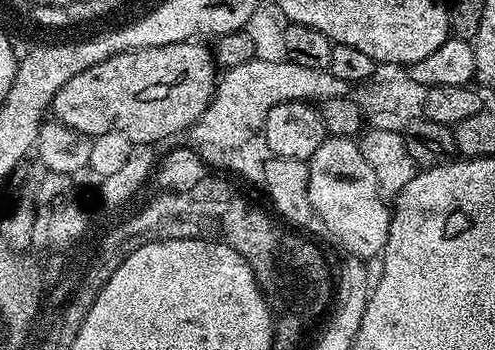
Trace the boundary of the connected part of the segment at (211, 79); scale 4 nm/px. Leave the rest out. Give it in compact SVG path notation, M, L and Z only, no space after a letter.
M198 41L178 42L168 46L157 46L146 50L147 54L128 54L126 57L114 57L107 65L89 70L83 77L69 80L55 94L51 102L50 113L54 121L65 123L79 134L94 136L105 132L124 134L132 144L147 148L151 142L163 142L174 134L190 131L195 121L205 112L205 108L215 95L217 81L217 63L212 51L207 50Z

